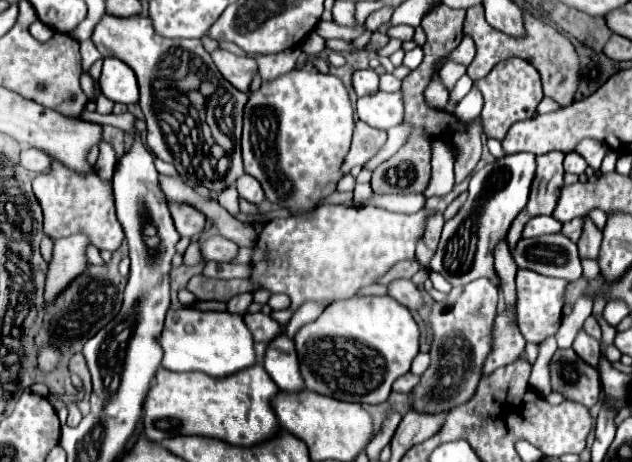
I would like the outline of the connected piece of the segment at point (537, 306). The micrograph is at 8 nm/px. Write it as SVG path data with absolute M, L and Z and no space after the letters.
M518 270L516 274L516 286L518 286L518 326L522 330L522 336L528 342L540 344L548 336L554 336L562 322L562 294L566 290L568 282L562 282L558 278L548 278L542 274L536 274L532 270Z

